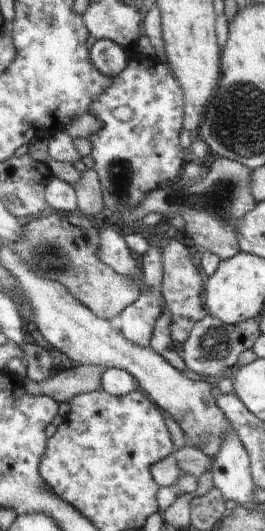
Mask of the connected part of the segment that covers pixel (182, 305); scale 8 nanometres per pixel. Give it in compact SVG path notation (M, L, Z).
M170 239L169 245L160 249L163 263L163 281L160 293L168 305L168 311L170 311L172 341L174 345L181 347L184 342L188 341L193 326L196 326L200 319L206 318L206 311L204 311L202 301L200 301L202 277L200 277L198 269L194 269L194 265L190 263L188 249L184 245L176 243L176 239Z

